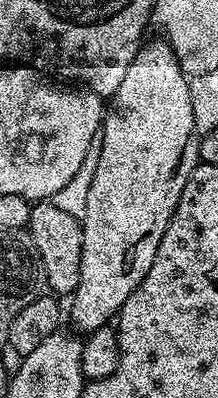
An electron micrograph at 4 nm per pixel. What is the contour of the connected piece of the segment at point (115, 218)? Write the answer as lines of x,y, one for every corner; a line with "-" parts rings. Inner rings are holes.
167,40
160,42
145,41
141,45
140,51
130,60
130,68
126,68
126,76
122,84
110,96
104,111
104,120
100,127
102,132
102,150
99,153
98,166
93,178
89,180
89,190
84,193
85,214
82,219
82,276
78,276
78,288
75,294
71,295
72,302
72,322
77,326
77,331
91,332
99,326
109,325
119,314
122,304
142,284
146,272
150,272
150,264
154,264
154,256
158,256
158,244
162,244
162,236
166,236
166,228
178,208
178,200
182,200
182,188
186,188
186,180
196,170
200,162
200,138
194,128
194,108
190,104
190,88
188,87
190,78
185,74
180,66
180,61
176,53
172,51
172,45

